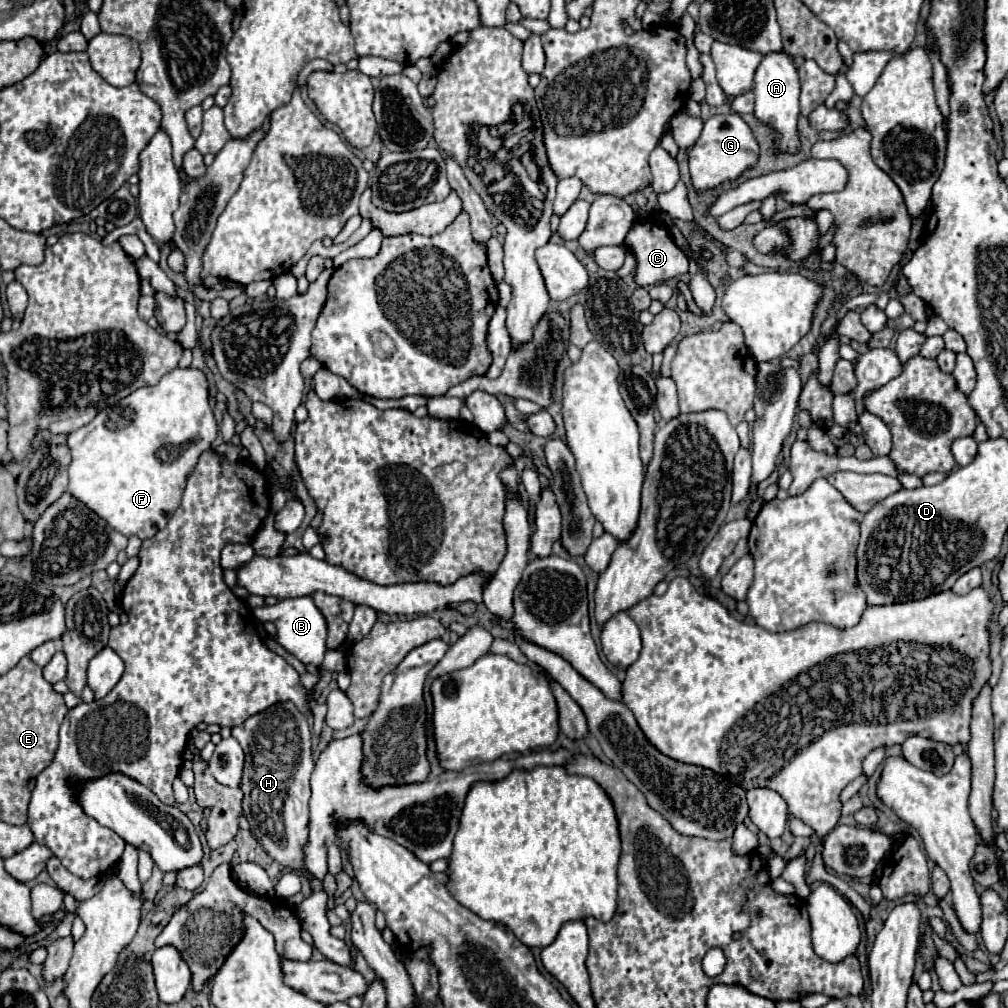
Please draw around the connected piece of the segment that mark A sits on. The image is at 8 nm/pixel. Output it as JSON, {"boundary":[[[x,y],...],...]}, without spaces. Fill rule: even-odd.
{"boundary":[[[786,51],[766,53],[762,63],[756,69],[754,95],[756,95],[754,115],[764,123],[774,125],[774,129],[780,135],[780,149],[782,151],[796,153],[800,149],[800,141],[796,135],[796,123],[798,123],[798,115],[800,115],[800,105],[798,105],[800,79],[798,79],[798,71],[794,65],[794,57],[788,55]]]}

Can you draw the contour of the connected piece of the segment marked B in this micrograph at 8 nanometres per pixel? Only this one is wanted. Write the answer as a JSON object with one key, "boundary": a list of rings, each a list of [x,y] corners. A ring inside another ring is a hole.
{"boundary":[[[296,597],[296,599],[282,599],[272,607],[256,609],[256,615],[264,615],[264,621],[274,621],[276,637],[274,641],[282,645],[290,655],[294,655],[304,665],[322,665],[326,653],[326,621],[322,613],[316,609],[312,597]]]}

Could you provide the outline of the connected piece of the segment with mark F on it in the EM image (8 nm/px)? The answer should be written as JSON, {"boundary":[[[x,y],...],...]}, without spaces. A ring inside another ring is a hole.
{"boundary":[[[186,367],[166,373],[158,385],[140,387],[116,405],[102,409],[88,425],[68,435],[66,445],[72,453],[68,467],[68,491],[78,497],[86,507],[98,513],[112,529],[126,537],[148,539],[166,527],[168,517],[178,509],[186,479],[194,471],[198,457],[208,449],[218,433],[218,423],[208,403],[208,379],[204,371]],[[156,453],[164,453],[164,463]]]}

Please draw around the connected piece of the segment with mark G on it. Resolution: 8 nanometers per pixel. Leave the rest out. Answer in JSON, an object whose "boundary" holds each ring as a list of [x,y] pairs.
{"boundary":[[[738,113],[728,115],[712,115],[702,129],[702,135],[694,143],[694,147],[688,153],[690,157],[690,177],[692,185],[698,193],[716,189],[726,181],[738,179],[744,171],[752,169],[758,163],[760,147],[750,131],[750,127],[742,121]]]}

